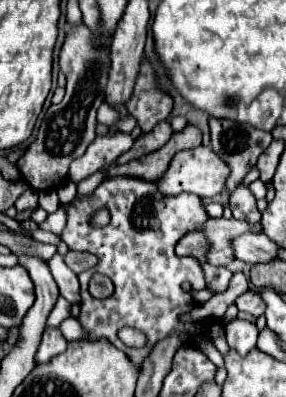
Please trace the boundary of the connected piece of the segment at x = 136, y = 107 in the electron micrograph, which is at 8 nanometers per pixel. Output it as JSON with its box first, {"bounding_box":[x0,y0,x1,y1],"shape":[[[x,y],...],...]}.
{"bounding_box":[126,61,172,133],"shape":[[[142,61],[132,99],[128,101],[126,107],[130,115],[136,117],[144,133],[148,133],[162,119],[168,119],[172,111],[172,97],[158,91],[154,83],[154,71],[146,61]]]}

